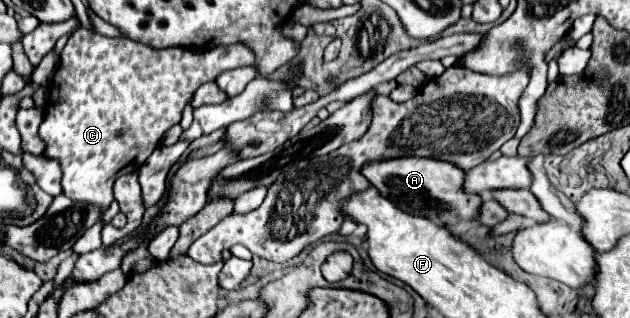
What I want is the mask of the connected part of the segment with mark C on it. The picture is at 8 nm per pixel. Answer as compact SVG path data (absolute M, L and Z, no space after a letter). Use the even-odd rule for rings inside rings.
M86 28L76 30L62 54L58 70L52 76L48 86L48 104L44 122L40 124L40 138L46 142L46 156L52 156L62 166L62 194L70 200L88 202L100 208L100 218L92 228L88 228L82 238L74 244L76 254L86 254L102 248L100 230L104 226L102 218L114 200L112 184L118 176L126 174L126 170L138 170L154 148L160 144L164 132L180 122L182 110L196 88L204 82L216 80L216 76L224 70L238 66L252 66L256 60L252 48L244 42L236 42L230 46L216 46L212 50L192 50L192 48L166 48L154 50L146 44L134 42L130 38L108 38L100 34L90 34Z

